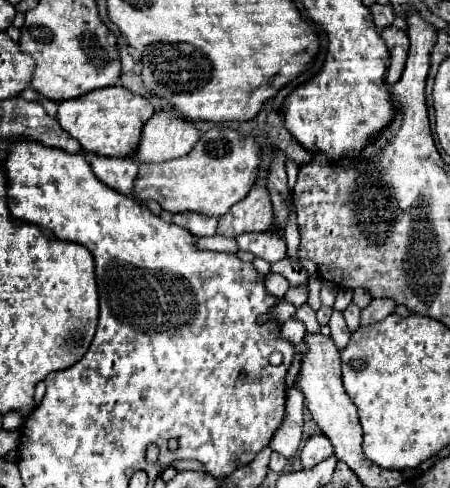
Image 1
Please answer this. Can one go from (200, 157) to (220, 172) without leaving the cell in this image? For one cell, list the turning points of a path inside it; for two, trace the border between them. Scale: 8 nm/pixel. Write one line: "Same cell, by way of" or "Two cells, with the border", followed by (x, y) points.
Same cell, by way of (219, 170)

